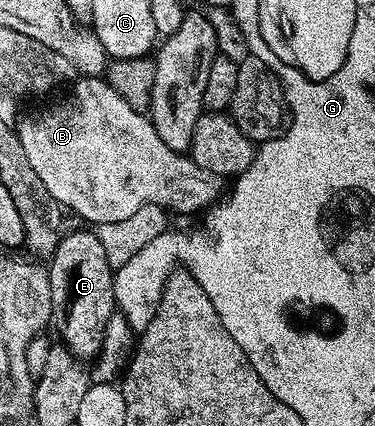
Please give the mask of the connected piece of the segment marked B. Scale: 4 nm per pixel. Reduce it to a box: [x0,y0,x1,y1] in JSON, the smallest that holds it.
[16,75,226,226]

